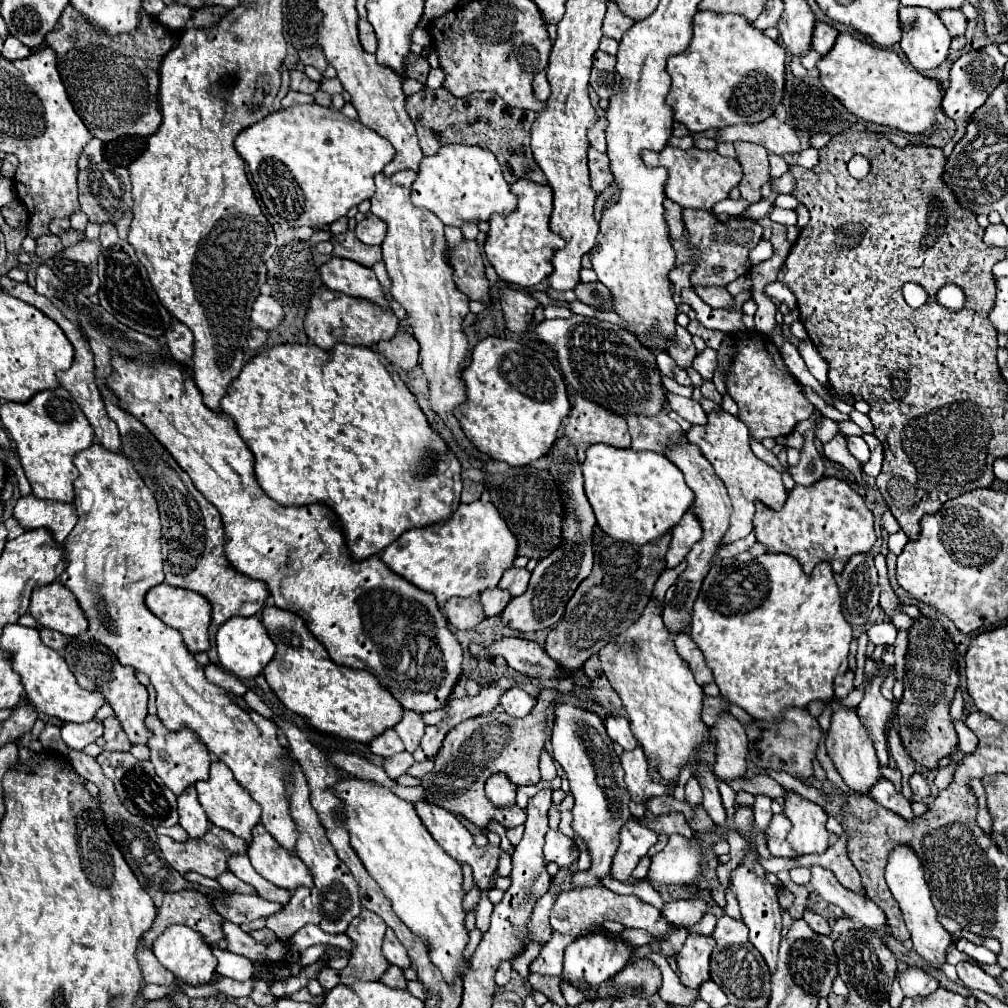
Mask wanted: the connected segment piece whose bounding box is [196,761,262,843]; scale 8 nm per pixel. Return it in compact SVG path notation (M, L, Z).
M212 761L210 765L210 777L208 781L198 781L196 783L196 791L198 791L198 799L200 805L204 807L210 823L232 831L234 835L242 837L244 841L252 841L252 829L258 825L260 821L260 805L250 797L248 789L244 789L232 775L232 771L228 769L228 765L224 765L222 761Z

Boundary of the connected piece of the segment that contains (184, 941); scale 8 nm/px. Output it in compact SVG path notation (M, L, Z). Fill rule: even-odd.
M172 925L152 947L156 959L188 985L206 985L214 977L216 957L208 943L188 927Z

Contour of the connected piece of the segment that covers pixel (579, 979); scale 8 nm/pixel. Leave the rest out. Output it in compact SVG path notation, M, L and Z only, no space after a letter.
M590 933L586 937L578 937L576 941L572 941L572 945L568 945L566 955L564 955L564 973L562 979L570 985L578 985L578 983L588 983L590 987L598 989L600 983L608 981L608 977L612 977L612 973L618 973L626 963L628 957L632 957L632 947L628 947L622 941L610 941L608 937L604 937L604 933Z

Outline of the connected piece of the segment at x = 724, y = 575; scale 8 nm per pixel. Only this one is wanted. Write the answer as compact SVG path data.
M748 551L730 557L730 559L716 559L712 569L708 571L704 585L700 589L700 595L694 603L694 615L692 615L692 631L690 631L694 643L698 645L698 649L704 653L706 665L712 669L716 685L720 687L722 697L732 703L742 707L748 715L752 715L754 719L760 721L778 721L782 717L782 711L788 707L806 707L810 701L832 701L834 699L834 677L842 675L848 669L848 653L850 653L850 639L852 639L852 629L850 623L844 619L842 615L842 601L838 595L838 585L834 581L834 571L830 567L828 561L822 561L814 567L812 575L806 575L802 571L802 565L788 555L758 555L752 557Z

